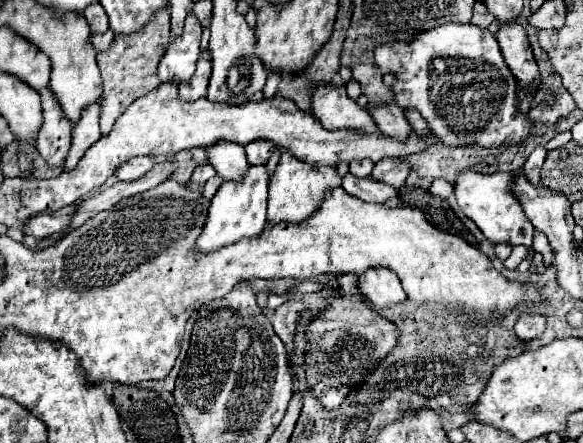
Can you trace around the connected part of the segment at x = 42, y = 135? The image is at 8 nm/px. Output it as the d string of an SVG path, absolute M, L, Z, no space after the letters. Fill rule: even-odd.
M43 89L43 131L39 131L35 143L41 157L49 167L63 167L65 157L71 149L71 125L63 121L63 113L59 113L59 105L55 105L55 97L51 97L51 89Z

